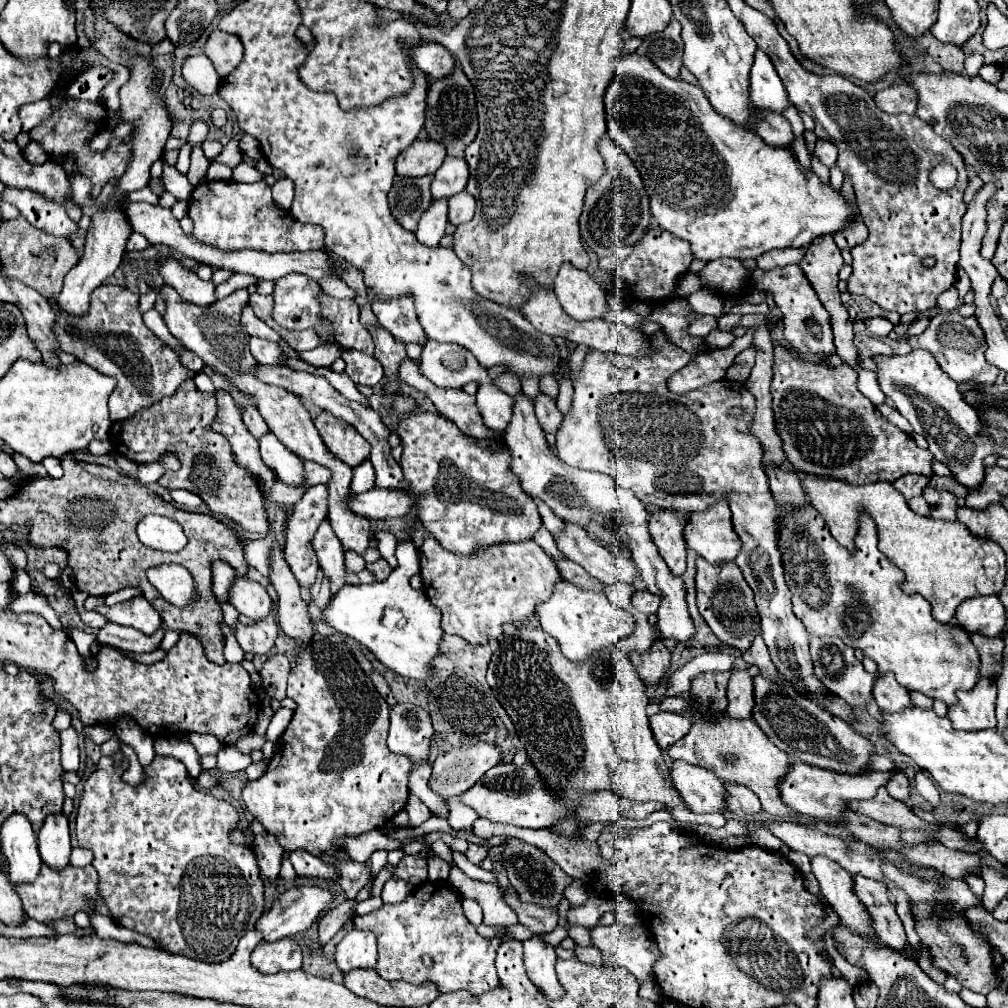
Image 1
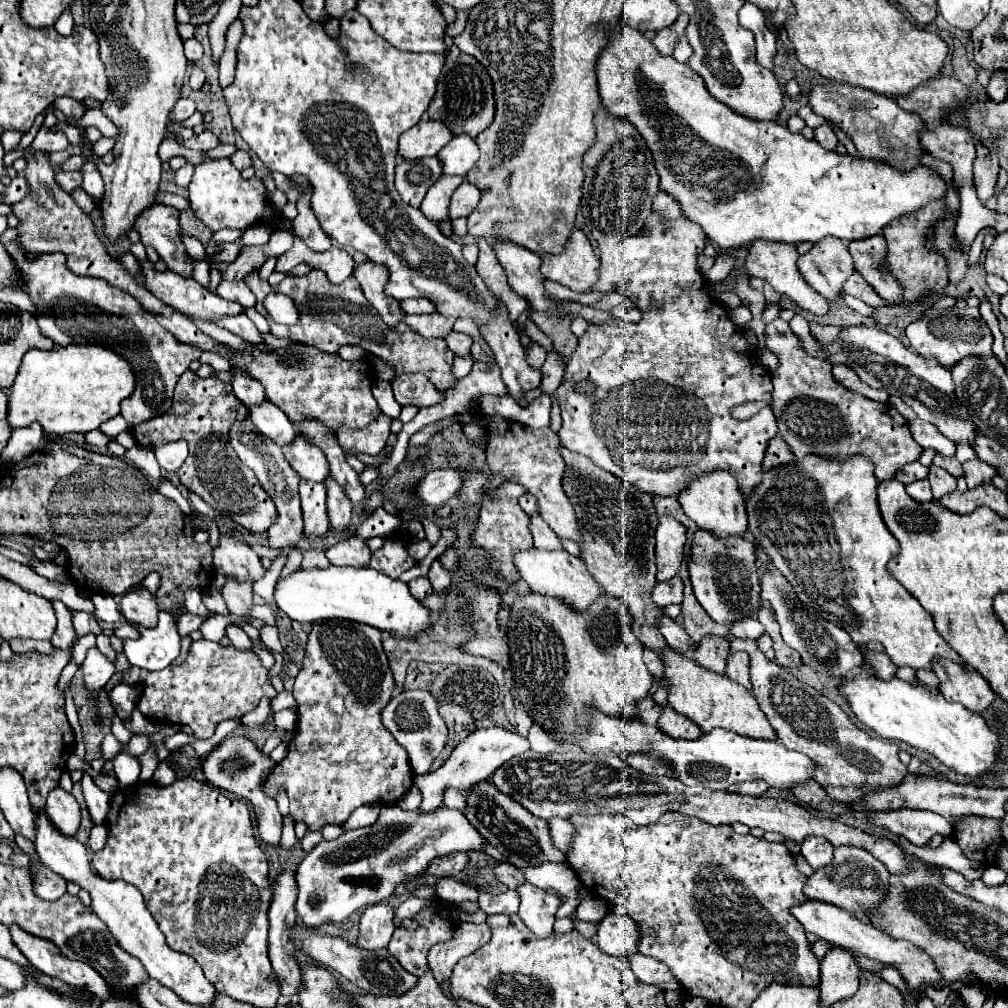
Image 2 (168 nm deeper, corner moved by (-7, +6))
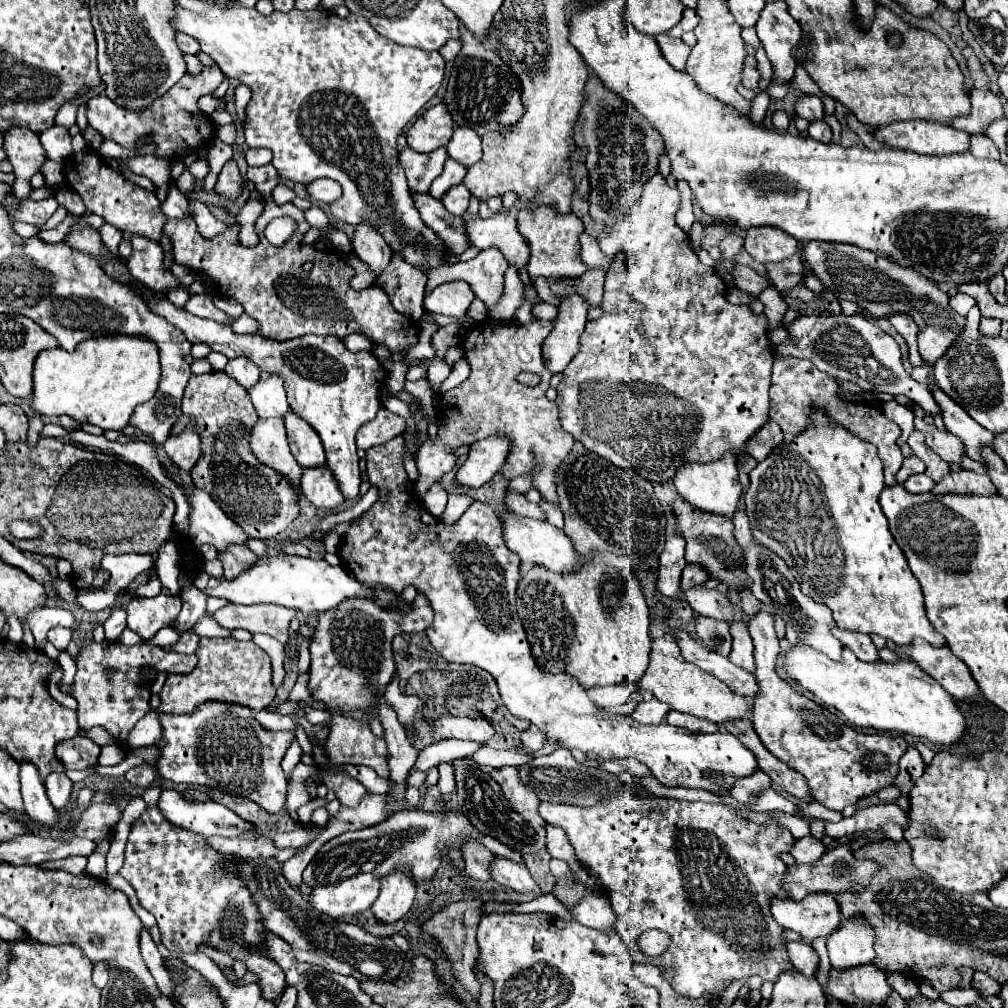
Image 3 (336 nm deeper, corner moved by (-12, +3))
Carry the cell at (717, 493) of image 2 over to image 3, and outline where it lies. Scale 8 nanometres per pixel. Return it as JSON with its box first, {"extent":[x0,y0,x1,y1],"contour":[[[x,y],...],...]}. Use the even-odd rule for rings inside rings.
{"extent":[672,453,742,519],"contour":[[[726,453],[724,459],[720,459],[716,463],[708,463],[708,465],[690,463],[690,465],[684,465],[672,481],[674,481],[680,497],[684,501],[688,501],[692,507],[704,509],[706,513],[722,515],[722,517],[728,517],[728,519],[732,519],[732,515],[738,507],[740,495],[742,495],[742,485],[738,481],[736,457],[732,453]]]}

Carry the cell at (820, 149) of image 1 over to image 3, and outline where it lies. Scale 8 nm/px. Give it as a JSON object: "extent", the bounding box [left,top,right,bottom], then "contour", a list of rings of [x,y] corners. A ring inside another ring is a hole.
{"extent":[808,121,832,143],"contour":[[[814,121],[808,127],[808,137],[816,139],[816,141],[822,141],[822,143],[830,143],[832,141],[832,129],[826,121]]]}

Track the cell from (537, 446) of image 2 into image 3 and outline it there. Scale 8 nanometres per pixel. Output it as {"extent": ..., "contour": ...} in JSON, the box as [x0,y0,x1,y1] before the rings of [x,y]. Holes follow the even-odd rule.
{"extent":[414,321,574,507],"contour":[[[484,321],[482,323],[476,323],[472,325],[464,339],[462,339],[462,347],[464,347],[464,353],[466,353],[466,359],[470,363],[470,377],[466,381],[462,381],[458,387],[446,391],[438,403],[440,403],[440,415],[446,419],[446,427],[438,431],[438,437],[440,441],[438,443],[430,443],[426,441],[420,451],[418,451],[418,457],[416,457],[416,465],[418,465],[418,479],[414,483],[414,497],[418,499],[424,499],[424,495],[428,493],[428,489],[440,481],[440,477],[444,473],[448,473],[450,469],[454,469],[458,457],[450,453],[450,449],[454,447],[460,447],[460,445],[470,445],[472,441],[485,439],[494,435],[494,437],[506,437],[510,441],[510,453],[506,455],[506,461],[502,465],[502,477],[504,479],[512,479],[512,477],[518,477],[518,475],[532,475],[532,487],[536,491],[540,491],[542,499],[556,505],[558,507],[558,501],[556,501],[556,469],[560,465],[560,461],[564,461],[564,457],[572,451],[572,445],[574,445],[574,439],[562,429],[560,425],[560,419],[558,419],[558,407],[554,401],[548,401],[546,399],[546,389],[550,387],[550,377],[552,373],[544,367],[542,363],[542,345],[544,345],[544,339],[550,335],[552,331],[552,323],[550,321],[532,321],[524,327],[516,325],[516,323],[504,323],[504,325],[498,325],[494,331],[488,329],[490,325],[486,325]],[[520,373],[534,373],[540,377],[540,383],[536,387],[528,387],[528,385],[522,385],[516,381],[516,377]]]}

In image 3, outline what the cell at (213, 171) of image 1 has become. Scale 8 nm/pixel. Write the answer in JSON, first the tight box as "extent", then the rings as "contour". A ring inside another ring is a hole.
{"extent":[164,165,418,353],"contour":[[[272,165],[248,167],[246,177],[256,185],[266,205],[264,213],[256,221],[260,243],[252,249],[242,247],[236,237],[238,225],[230,225],[218,237],[204,241],[198,235],[192,217],[186,217],[182,221],[168,219],[168,223],[164,225],[164,235],[170,239],[174,247],[176,263],[192,271],[208,273],[218,283],[220,295],[234,297],[238,303],[242,303],[244,311],[254,319],[258,319],[262,335],[276,341],[286,341],[308,333],[332,335],[344,341],[352,333],[362,333],[374,345],[384,345],[392,353],[408,351],[418,343],[416,323],[410,317],[402,317],[402,313],[392,309],[392,303],[388,301],[384,289],[380,287],[366,287],[362,291],[352,289],[350,281],[356,275],[356,271],[346,265],[342,253],[318,253],[310,245],[298,247],[302,235],[310,229],[310,225],[306,223],[304,213],[292,203],[278,207],[272,201],[272,189],[278,185],[278,173]],[[274,217],[292,217],[296,221],[294,235],[280,247],[272,245],[264,235],[266,225]],[[306,261],[314,261],[314,269],[310,273],[302,271],[302,265]]]}

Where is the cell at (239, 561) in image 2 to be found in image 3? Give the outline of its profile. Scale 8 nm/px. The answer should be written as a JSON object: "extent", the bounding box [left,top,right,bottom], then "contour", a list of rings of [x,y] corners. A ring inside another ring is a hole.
{"extent":[186,487,248,553],"contour":[[[192,487],[186,493],[192,503],[190,511],[190,535],[194,543],[210,543],[218,553],[224,553],[228,545],[246,545],[248,535],[214,503],[214,499]]]}

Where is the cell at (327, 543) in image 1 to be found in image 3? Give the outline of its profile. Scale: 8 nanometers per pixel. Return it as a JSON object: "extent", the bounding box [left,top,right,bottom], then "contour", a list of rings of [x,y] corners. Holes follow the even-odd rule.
{"extent":[148,297,386,501],"contour":[[[166,297],[158,303],[148,303],[148,307],[180,329],[190,343],[204,343],[228,359],[248,357],[262,373],[276,373],[282,377],[292,413],[308,421],[322,439],[326,465],[332,469],[332,475],[340,485],[340,493],[346,501],[358,499],[360,467],[356,455],[356,433],[380,411],[380,389],[386,381],[386,369],[370,351],[350,353],[336,337],[302,335],[288,341],[272,341],[260,335],[238,335],[228,325],[176,309]]]}

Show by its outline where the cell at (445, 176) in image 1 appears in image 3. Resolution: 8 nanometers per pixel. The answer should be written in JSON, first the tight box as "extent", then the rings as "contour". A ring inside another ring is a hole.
{"extent":[446,127,482,167],"contour":[[[458,127],[454,131],[450,143],[446,145],[446,151],[448,151],[450,159],[458,161],[464,167],[472,167],[482,157],[480,137],[476,131],[472,131],[468,127]]]}

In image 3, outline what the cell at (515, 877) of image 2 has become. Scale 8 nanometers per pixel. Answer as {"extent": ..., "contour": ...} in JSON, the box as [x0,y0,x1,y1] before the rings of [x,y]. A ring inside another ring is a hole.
{"extent":[462,841,496,881],"contour":[[[470,841],[466,845],[466,849],[462,851],[462,857],[464,857],[464,871],[468,877],[472,877],[476,881],[490,881],[492,879],[490,865],[494,863],[496,857],[486,847],[482,847],[476,841]]]}

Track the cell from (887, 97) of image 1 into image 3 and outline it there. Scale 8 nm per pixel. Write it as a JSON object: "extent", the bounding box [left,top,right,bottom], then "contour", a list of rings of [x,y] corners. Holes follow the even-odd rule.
{"extent":[948,87,1002,135],"contour":[[[972,87],[968,91],[968,97],[972,101],[972,109],[968,115],[964,117],[954,117],[948,125],[952,125],[954,129],[962,129],[970,135],[978,135],[986,129],[986,125],[996,119],[1002,117],[1002,101],[996,93],[992,93],[990,89],[976,89]]]}

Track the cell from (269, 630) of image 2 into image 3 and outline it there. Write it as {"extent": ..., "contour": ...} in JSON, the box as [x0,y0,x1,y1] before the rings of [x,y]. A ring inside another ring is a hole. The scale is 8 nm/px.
{"extent":[212,603,294,643],"contour":[[[228,603],[224,609],[216,611],[212,617],[226,629],[246,629],[250,633],[266,633],[280,643],[288,641],[288,627],[294,609],[280,605],[234,605]]]}

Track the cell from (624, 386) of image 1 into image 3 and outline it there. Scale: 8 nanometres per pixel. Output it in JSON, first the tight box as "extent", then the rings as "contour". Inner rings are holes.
{"extent":[558,175,772,483],"contour":[[[654,175],[648,185],[644,187],[642,199],[638,205],[632,207],[630,217],[628,217],[628,225],[626,231],[622,235],[622,251],[626,255],[628,261],[628,279],[622,285],[622,289],[634,299],[638,301],[644,309],[642,311],[632,311],[632,313],[620,313],[620,315],[602,315],[600,319],[588,321],[586,329],[580,337],[580,349],[576,353],[576,357],[570,361],[570,365],[564,369],[562,381],[558,383],[558,409],[560,409],[560,421],[566,433],[570,433],[576,441],[580,441],[586,449],[590,449],[592,453],[608,459],[612,465],[616,465],[616,455],[624,457],[630,463],[630,469],[640,473],[640,477],[644,477],[646,481],[652,483],[666,483],[670,481],[676,471],[680,467],[684,467],[686,463],[692,461],[700,461],[700,463],[712,463],[718,461],[720,457],[724,457],[724,453],[746,453],[746,443],[748,437],[752,437],[752,433],[760,431],[760,427],[764,427],[770,417],[768,417],[768,409],[770,409],[770,399],[768,399],[768,389],[772,385],[772,343],[768,339],[766,333],[766,319],[764,315],[754,317],[752,311],[748,309],[748,305],[732,305],[726,299],[726,285],[724,281],[716,275],[716,271],[708,265],[702,265],[698,255],[694,253],[694,249],[690,247],[690,237],[686,231],[682,231],[676,225],[674,213],[678,211],[680,205],[680,191],[668,187],[668,183],[662,179],[662,175]]]}

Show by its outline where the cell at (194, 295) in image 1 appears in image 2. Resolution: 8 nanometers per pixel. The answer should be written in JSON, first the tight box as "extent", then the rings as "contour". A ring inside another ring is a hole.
{"extent":[133,204,193,278],"contour":[[[153,204],[145,208],[133,228],[141,236],[143,246],[153,246],[167,268],[189,278],[193,272],[193,260],[187,256],[183,242],[179,240],[179,210],[173,206]]]}

